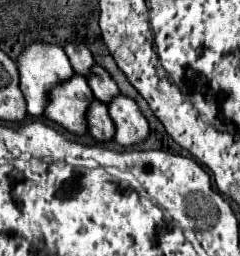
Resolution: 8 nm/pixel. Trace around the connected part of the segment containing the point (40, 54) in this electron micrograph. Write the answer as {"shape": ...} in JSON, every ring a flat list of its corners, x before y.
{"shape":[[33,43,29,45,17,59,17,69,21,75,21,91,27,99,27,111,31,117,43,117,45,107,49,103,49,93,53,87,57,87,59,83,65,83,69,77,75,75,65,51,57,45,49,45,49,43]]}

